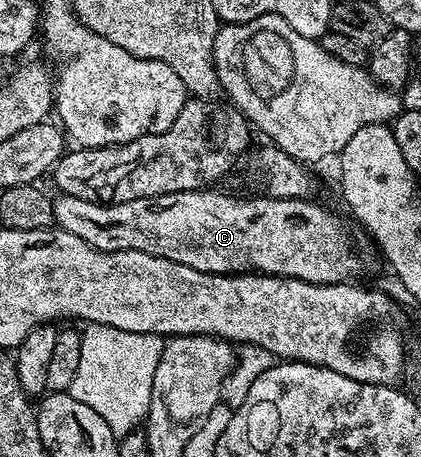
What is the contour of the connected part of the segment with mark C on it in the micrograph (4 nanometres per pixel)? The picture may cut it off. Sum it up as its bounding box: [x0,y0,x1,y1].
[53,189,379,285]

